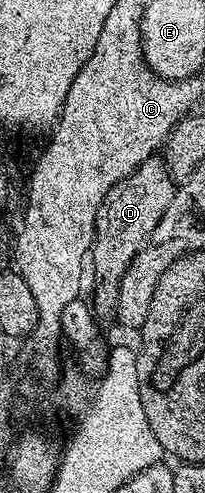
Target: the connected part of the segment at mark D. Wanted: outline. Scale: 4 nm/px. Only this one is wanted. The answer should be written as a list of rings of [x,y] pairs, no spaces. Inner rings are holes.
[[[152,157],[140,165],[129,177],[122,179],[105,197],[95,222],[95,243],[91,246],[89,263],[95,266],[95,299],[93,310],[96,316],[114,316],[119,305],[119,286],[133,257],[148,246],[157,221],[169,209],[169,201],[175,196],[176,180],[162,158]]]

